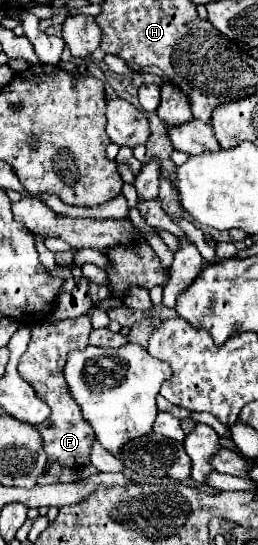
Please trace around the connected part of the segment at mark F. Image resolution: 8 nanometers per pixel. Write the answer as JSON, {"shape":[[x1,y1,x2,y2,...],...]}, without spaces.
{"shape":[[80,316,74,320,62,320,56,324,40,324,32,328,32,338,28,344,28,350,20,358,18,372,20,376,36,390,38,398,44,398,44,402,50,406,52,414,36,426,42,436,42,446,48,456,46,468,52,464,60,464,70,470,80,470,90,466,88,454,92,450,92,442,96,442,96,434,88,422,84,422,82,410,76,404,74,398,70,398,66,380,64,380,64,364,72,350,84,350,88,346,88,334,92,326,88,316]]}

